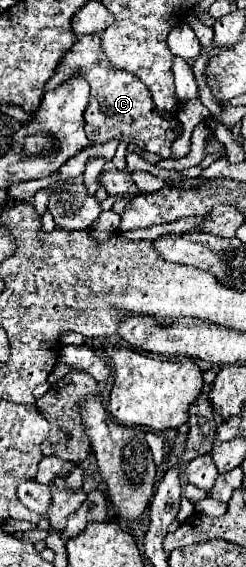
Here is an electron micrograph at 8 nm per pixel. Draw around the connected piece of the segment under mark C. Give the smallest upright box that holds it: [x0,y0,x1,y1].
[45,34,177,158]

